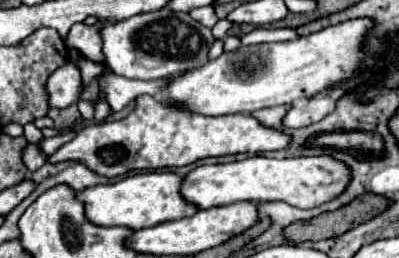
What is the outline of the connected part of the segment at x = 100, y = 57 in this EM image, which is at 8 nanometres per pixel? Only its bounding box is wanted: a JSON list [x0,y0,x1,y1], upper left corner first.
[66,21,106,63]

